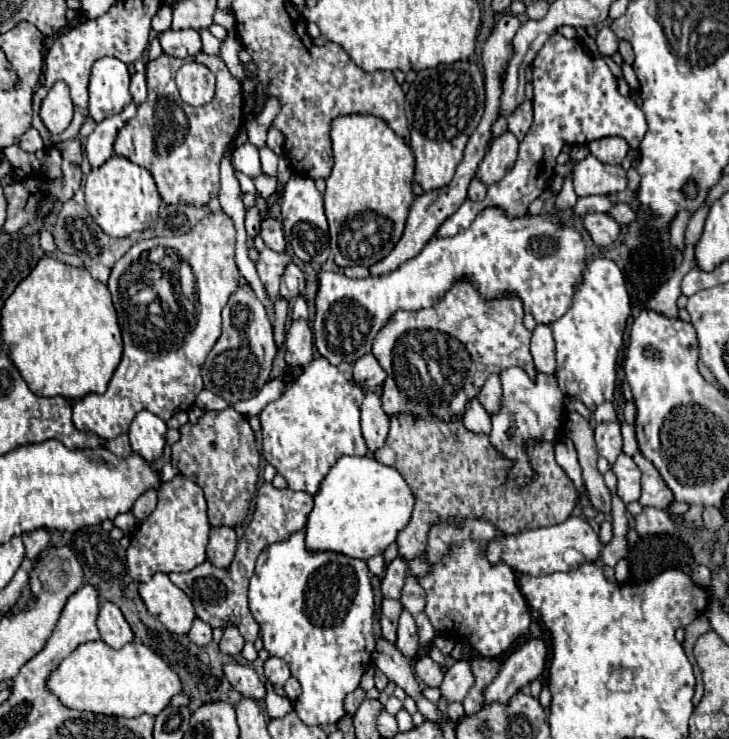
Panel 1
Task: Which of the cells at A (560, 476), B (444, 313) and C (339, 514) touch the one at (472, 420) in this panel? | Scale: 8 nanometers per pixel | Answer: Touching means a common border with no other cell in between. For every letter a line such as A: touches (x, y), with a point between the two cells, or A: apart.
A: touches (472, 431)
B: touches (467, 406)
C: apart

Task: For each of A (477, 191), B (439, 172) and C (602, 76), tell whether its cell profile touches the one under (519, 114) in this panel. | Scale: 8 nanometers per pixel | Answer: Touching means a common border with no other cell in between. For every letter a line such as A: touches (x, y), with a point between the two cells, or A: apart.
A: apart
B: apart
C: touches (531, 122)

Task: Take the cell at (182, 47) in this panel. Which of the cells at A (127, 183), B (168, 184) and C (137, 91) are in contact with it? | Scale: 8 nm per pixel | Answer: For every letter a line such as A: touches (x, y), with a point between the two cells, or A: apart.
A: apart
B: touches (174, 55)
C: apart

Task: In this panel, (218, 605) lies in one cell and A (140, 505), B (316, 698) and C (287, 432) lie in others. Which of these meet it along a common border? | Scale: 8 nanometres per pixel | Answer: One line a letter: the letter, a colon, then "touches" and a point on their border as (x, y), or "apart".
A: apart
B: touches (253, 574)
C: touches (300, 490)

